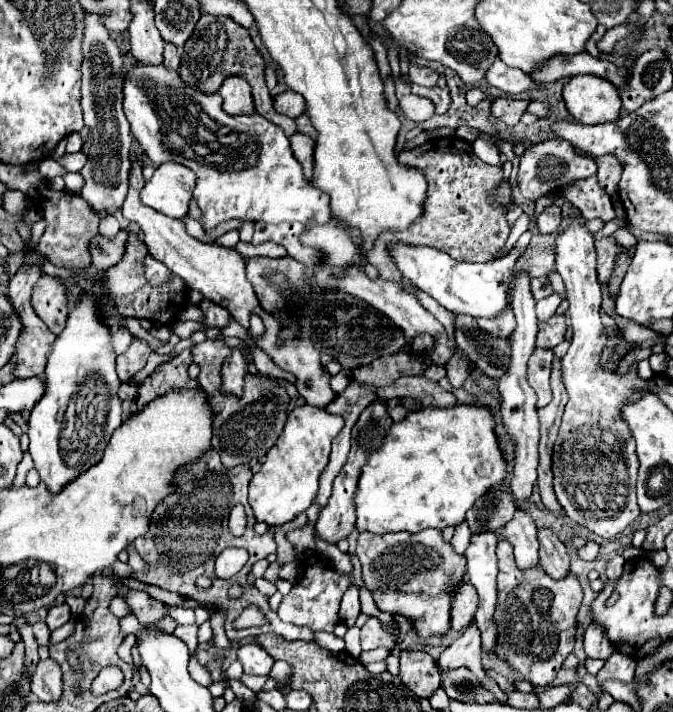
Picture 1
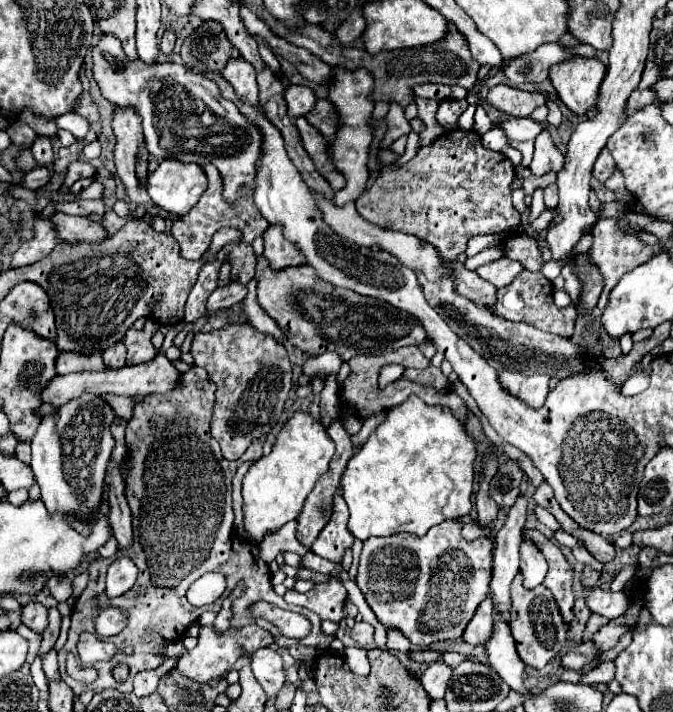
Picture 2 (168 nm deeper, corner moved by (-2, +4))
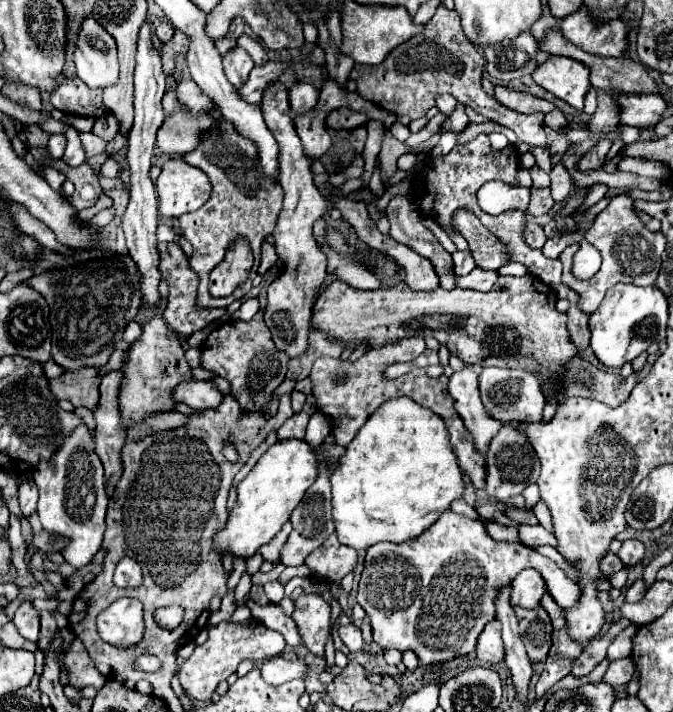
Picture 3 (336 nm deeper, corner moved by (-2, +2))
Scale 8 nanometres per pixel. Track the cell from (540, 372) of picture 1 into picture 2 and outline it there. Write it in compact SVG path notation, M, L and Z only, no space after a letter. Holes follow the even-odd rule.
M502 371L502 373L498 373L498 381L500 381L502 389L506 389L514 397L520 397L532 409L540 409L546 401L548 377L544 377L544 375L522 377L520 373Z

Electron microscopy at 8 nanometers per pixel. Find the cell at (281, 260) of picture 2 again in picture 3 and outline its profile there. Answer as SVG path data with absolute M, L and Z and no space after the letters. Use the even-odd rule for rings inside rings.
M274 83L266 89L264 99L260 103L264 121L274 133L276 141L280 143L280 187L284 189L284 203L276 221L274 229L274 249L280 259L280 273L276 281L268 287L268 305L264 313L264 321L272 331L272 339L278 349L286 351L290 357L298 357L308 347L308 333L310 333L310 313L312 303L326 279L326 255L318 247L312 227L314 223L326 215L328 203L320 195L318 187L314 185L310 165L312 161L304 157L302 143L294 131L292 111L288 105L288 89L282 83Z

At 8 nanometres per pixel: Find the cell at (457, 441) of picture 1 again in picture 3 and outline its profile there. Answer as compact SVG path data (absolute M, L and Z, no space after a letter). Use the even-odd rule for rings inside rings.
M410 397L390 399L368 417L358 435L350 441L350 445L346 445L346 453L340 459L340 467L334 471L330 483L338 541L358 551L380 541L402 543L416 539L432 527L444 511L450 509L454 499L462 499L464 495L464 473L458 467L454 449L450 447L450 435L444 419Z

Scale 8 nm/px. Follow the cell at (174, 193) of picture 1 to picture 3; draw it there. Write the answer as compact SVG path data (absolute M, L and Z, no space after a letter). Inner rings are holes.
M182 157L168 159L156 179L158 211L164 217L196 211L208 201L210 191L212 185L200 169L188 165Z

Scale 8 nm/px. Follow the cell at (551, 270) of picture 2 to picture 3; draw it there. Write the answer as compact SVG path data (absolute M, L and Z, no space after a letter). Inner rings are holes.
M514 261L502 265L498 271L500 271L500 275L518 275L518 277L524 277L524 275L530 273L526 265L522 265L522 263L514 263Z

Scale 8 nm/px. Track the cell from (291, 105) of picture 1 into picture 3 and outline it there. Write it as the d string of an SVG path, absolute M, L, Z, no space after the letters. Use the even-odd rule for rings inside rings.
M296 83L290 89L290 109L296 115L310 111L318 103L318 91L310 83Z

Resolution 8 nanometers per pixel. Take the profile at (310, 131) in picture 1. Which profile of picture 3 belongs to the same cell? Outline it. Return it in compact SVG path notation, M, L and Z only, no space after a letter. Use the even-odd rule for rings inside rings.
M348 107L334 109L326 117L326 127L330 131L352 131L354 127L360 127L360 125L366 125L366 123L368 123L368 117L364 113L356 113Z

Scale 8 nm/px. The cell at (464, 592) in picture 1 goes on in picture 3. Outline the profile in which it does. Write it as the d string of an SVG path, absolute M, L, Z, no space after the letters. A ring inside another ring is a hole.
M496 619L486 623L482 635L478 637L476 657L480 661L488 661L488 663L498 663L504 659L504 645L500 639L500 623Z

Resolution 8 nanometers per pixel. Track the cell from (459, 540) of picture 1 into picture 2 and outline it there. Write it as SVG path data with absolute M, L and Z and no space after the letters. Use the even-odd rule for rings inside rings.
M470 523L470 525L464 525L464 529L462 529L462 535L464 535L464 539L468 539L468 541L472 541L472 539L480 539L480 537L491 536L495 537L496 531L494 528L491 529L481 529L478 523Z

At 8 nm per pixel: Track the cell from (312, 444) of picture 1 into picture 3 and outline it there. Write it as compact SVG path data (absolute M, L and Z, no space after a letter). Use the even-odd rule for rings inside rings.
M284 439L274 443L256 463L256 467L238 485L238 505L230 511L226 529L214 537L220 553L232 551L234 557L250 557L268 543L290 519L294 507L302 501L306 489L318 477L318 459L314 447L304 439Z

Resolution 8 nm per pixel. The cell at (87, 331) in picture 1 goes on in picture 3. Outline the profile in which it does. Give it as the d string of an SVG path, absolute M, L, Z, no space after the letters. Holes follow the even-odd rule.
M86 423L74 427L74 431L66 435L66 441L62 441L62 447L58 447L58 451L50 459L40 459L36 473L32 475L40 491L38 515L42 521L42 529L72 539L62 549L62 555L76 569L90 563L90 559L100 549L106 529L104 519L106 519L108 497L104 491L102 461L94 451L96 449L94 439L96 431L90 431Z

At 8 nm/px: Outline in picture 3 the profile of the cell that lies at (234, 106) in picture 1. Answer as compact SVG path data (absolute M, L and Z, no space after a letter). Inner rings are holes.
M234 47L222 61L224 61L224 73L226 73L228 81L236 89L242 87L242 83L246 83L250 71L254 69L252 57L244 49L240 49L240 47Z

